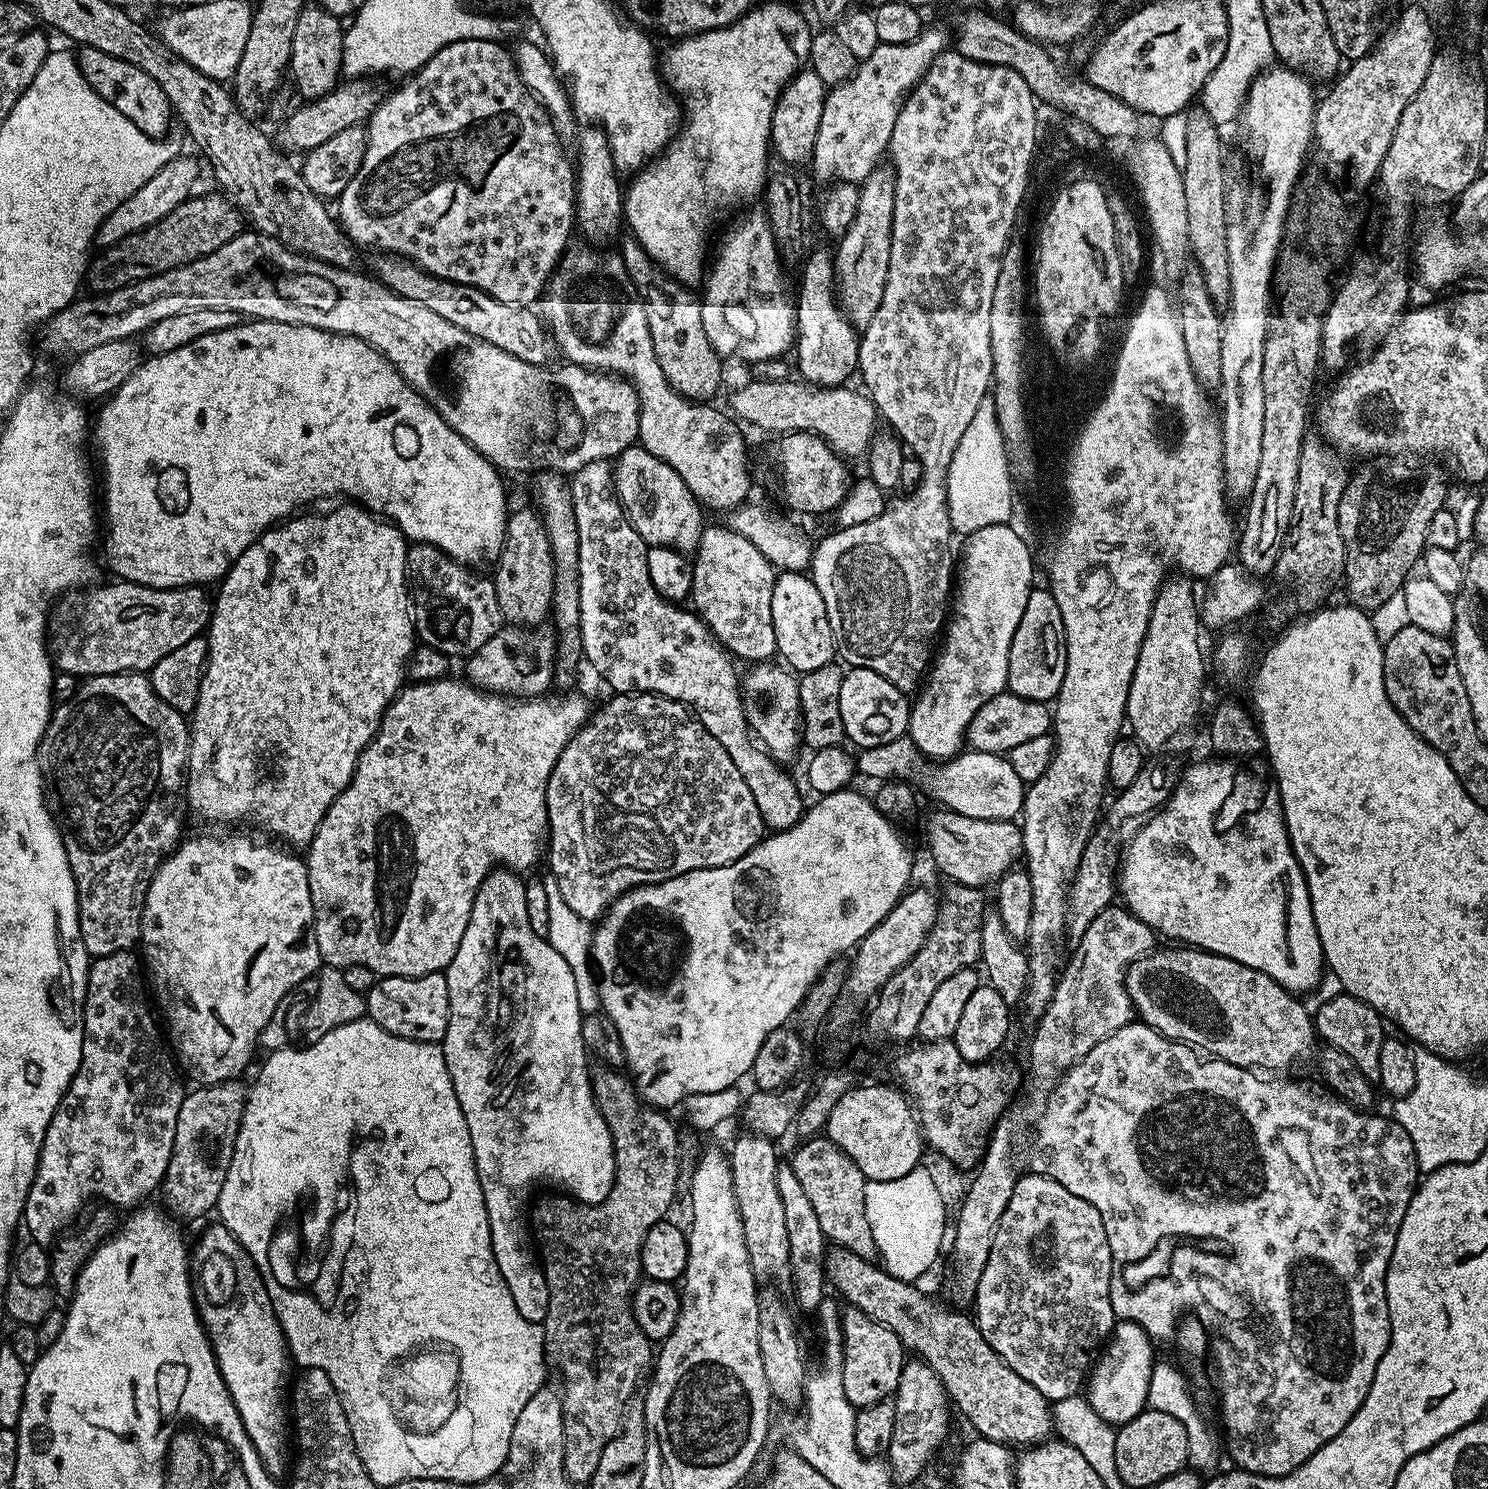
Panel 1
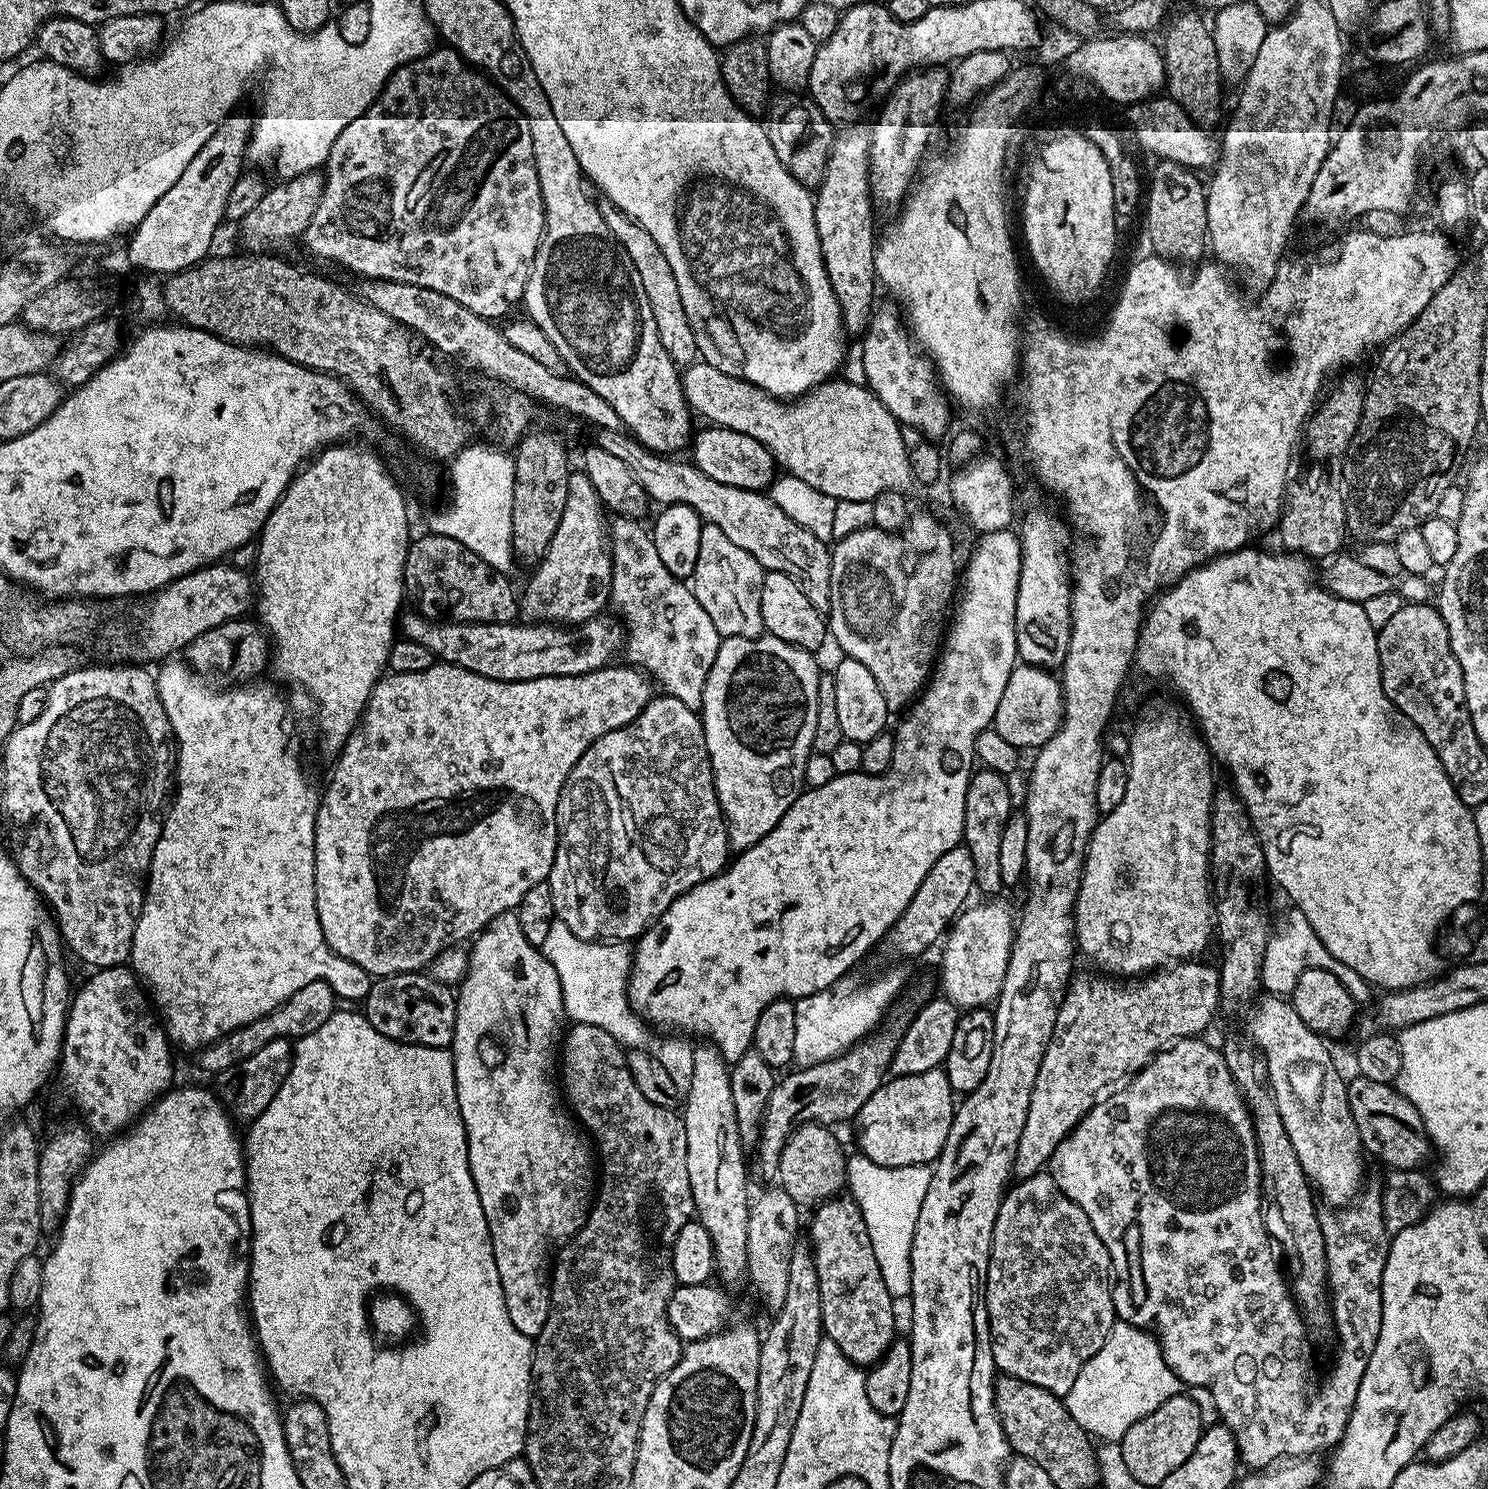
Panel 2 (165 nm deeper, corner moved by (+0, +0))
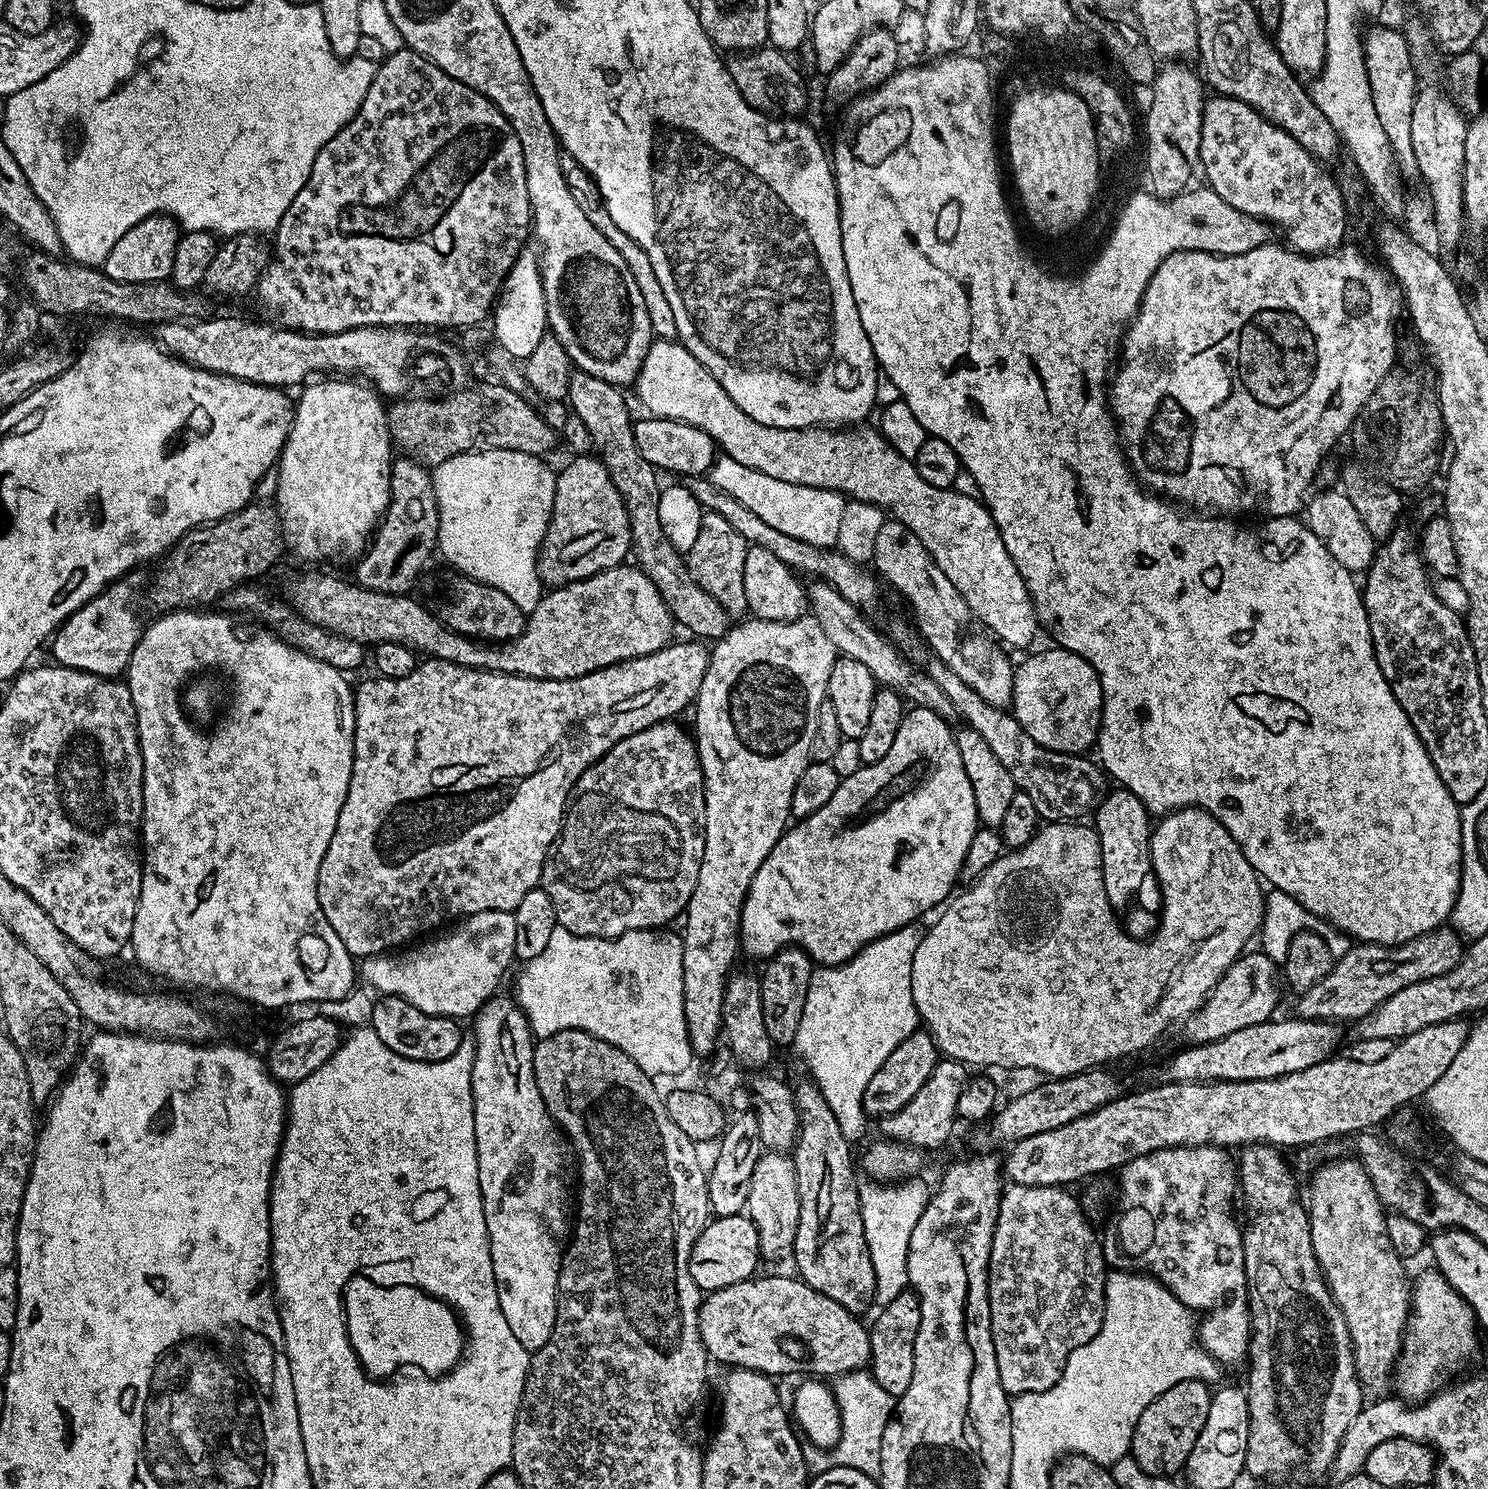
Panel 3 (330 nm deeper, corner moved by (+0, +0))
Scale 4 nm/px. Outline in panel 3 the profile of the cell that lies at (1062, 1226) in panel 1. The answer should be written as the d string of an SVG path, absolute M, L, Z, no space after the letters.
M1009 1183L1003 1189L1000 1198L1000 1209L996 1224L992 1228L992 1245L988 1259L988 1301L990 1302L990 1330L994 1342L994 1354L998 1362L998 1378L1009 1397L1050 1390L1050 1386L1054 1386L1061 1374L1064 1373L1064 1363L1068 1361L1070 1354L1074 1354L1074 1350L1078 1350L1078 1346L1086 1346L1086 1342L1090 1342L1090 1338L1094 1338L1094 1334L1098 1334L1098 1330L1102 1326L1106 1252L1102 1247L1102 1240L1096 1237L1096 1232L1092 1229L1095 1227L1080 1207L1079 1199L1075 1195L1071 1196L1068 1192L1071 1191L1060 1186L1051 1188L1050 1186L1022 1186Z

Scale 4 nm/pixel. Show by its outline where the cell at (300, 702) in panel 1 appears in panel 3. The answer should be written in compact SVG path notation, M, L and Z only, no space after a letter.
M320 378L312 383L294 404L288 441L278 461L274 507L284 526L287 547L302 559L322 560L333 554L356 556L367 549L380 527L392 493L394 445L388 433L386 404L375 388L352 378Z

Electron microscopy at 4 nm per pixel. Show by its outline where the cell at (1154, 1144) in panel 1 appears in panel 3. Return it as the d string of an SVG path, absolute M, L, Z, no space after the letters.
M1198 1144L1193 1148L1163 1148L1154 1150L1142 1158L1134 1158L1122 1165L1118 1170L1120 1213L1116 1216L1112 1237L1106 1240L1106 1260L1109 1265L1120 1270L1143 1270L1145 1273L1155 1276L1161 1284L1166 1285L1176 1295L1178 1302L1182 1302L1186 1307L1192 1309L1193 1313L1205 1312L1204 1320L1202 1316L1198 1324L1200 1344L1221 1366L1228 1366L1228 1364L1240 1363L1243 1365L1248 1360L1248 1346L1252 1338L1252 1313L1248 1310L1248 1279L1244 1276L1244 1232L1236 1225L1236 1220L1232 1217L1232 1195L1237 1195L1238 1192L1238 1168L1233 1157L1231 1160L1224 1152L1227 1151L1223 1147L1214 1144Z

